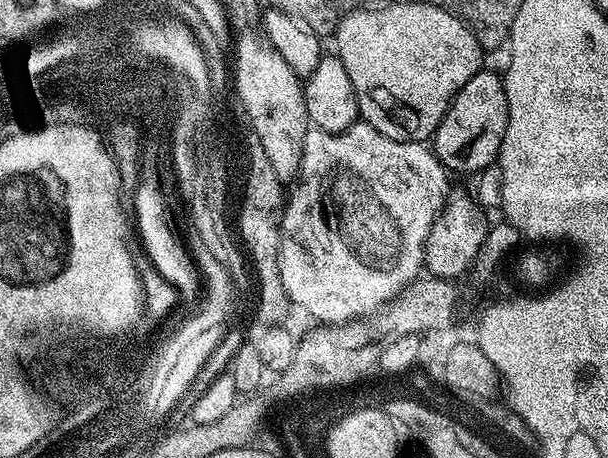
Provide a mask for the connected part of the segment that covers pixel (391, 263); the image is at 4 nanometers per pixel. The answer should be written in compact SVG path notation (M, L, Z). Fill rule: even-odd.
M363 122L352 124L345 132L324 132L321 128L313 127L304 139L300 168L291 185L291 187L293 186L292 193L290 191L287 193L286 203L282 208L283 227L288 227L288 232L292 235L292 240L296 243L297 248L297 260L292 260L289 264L287 251L282 250L278 254L278 270L282 278L285 297L291 303L293 300L309 317L320 316L325 320L344 320L345 317L356 316L357 313L372 308L373 305L385 300L385 297L392 296L397 289L402 290L408 284L413 284L424 268L424 244L428 240L430 230L450 199L448 179L450 179L448 169L441 164L440 159L436 157L435 152L427 143L419 140L398 142L394 138L386 138L386 134L374 130Z

